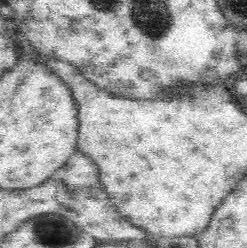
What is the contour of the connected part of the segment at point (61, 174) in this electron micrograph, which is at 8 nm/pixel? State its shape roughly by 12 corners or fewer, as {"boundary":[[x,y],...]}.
{"boundary":[[74,153],[54,173],[68,185],[100,185],[98,165]]}

